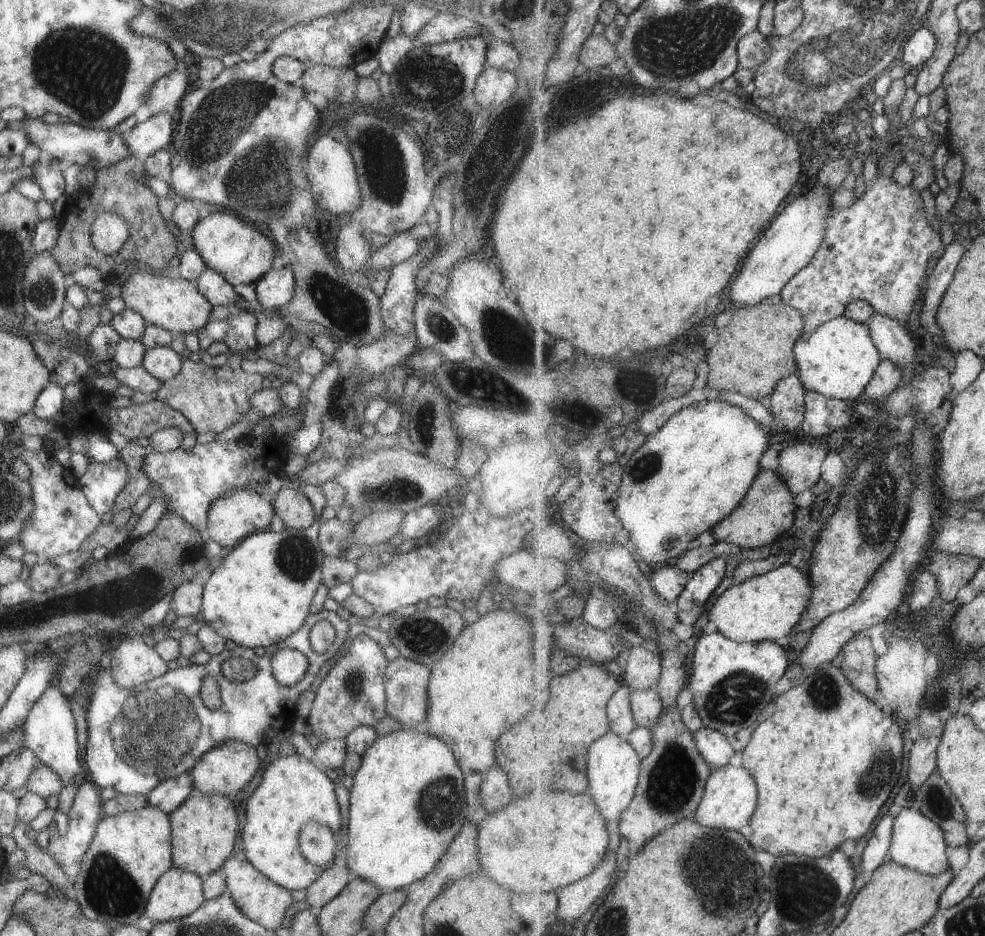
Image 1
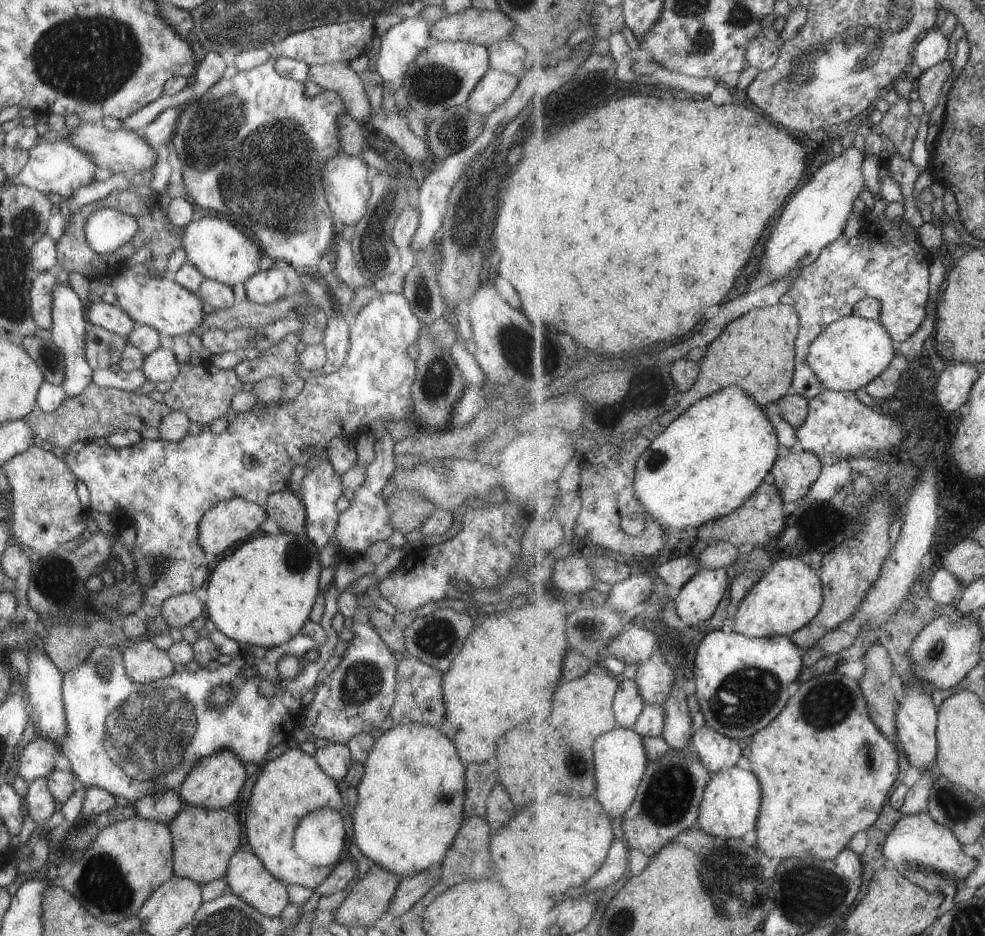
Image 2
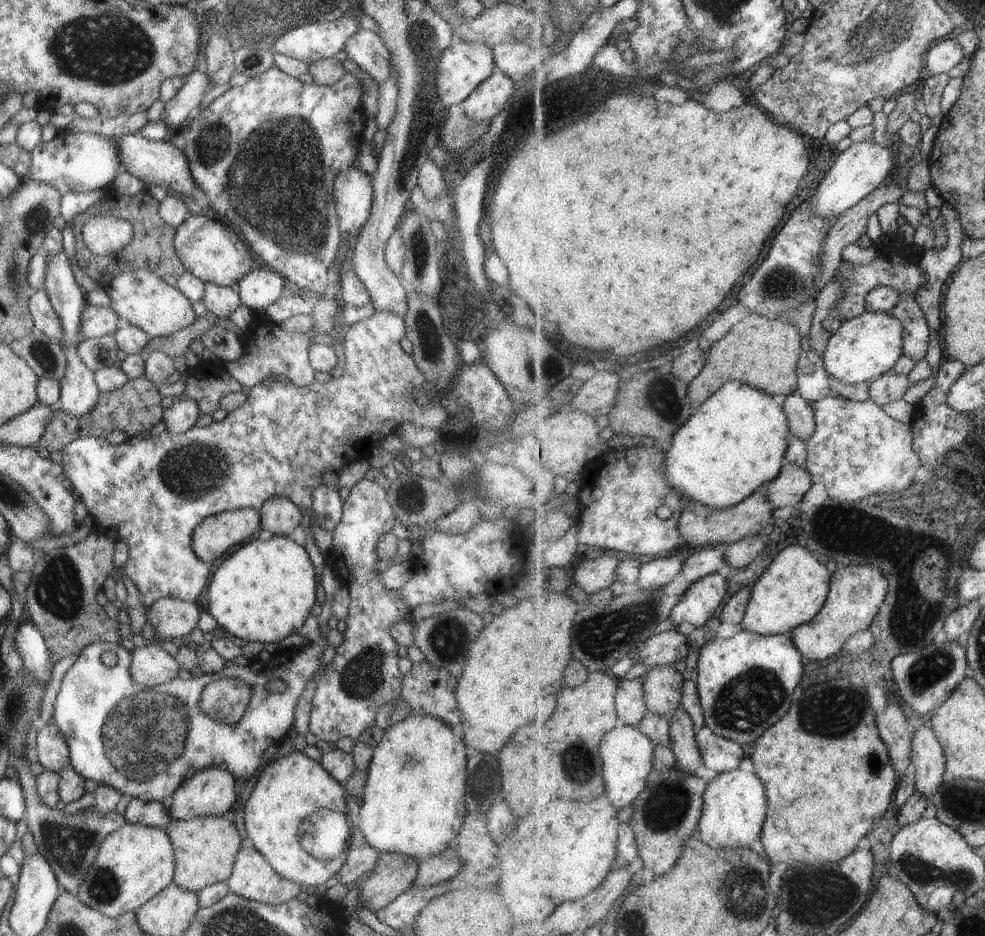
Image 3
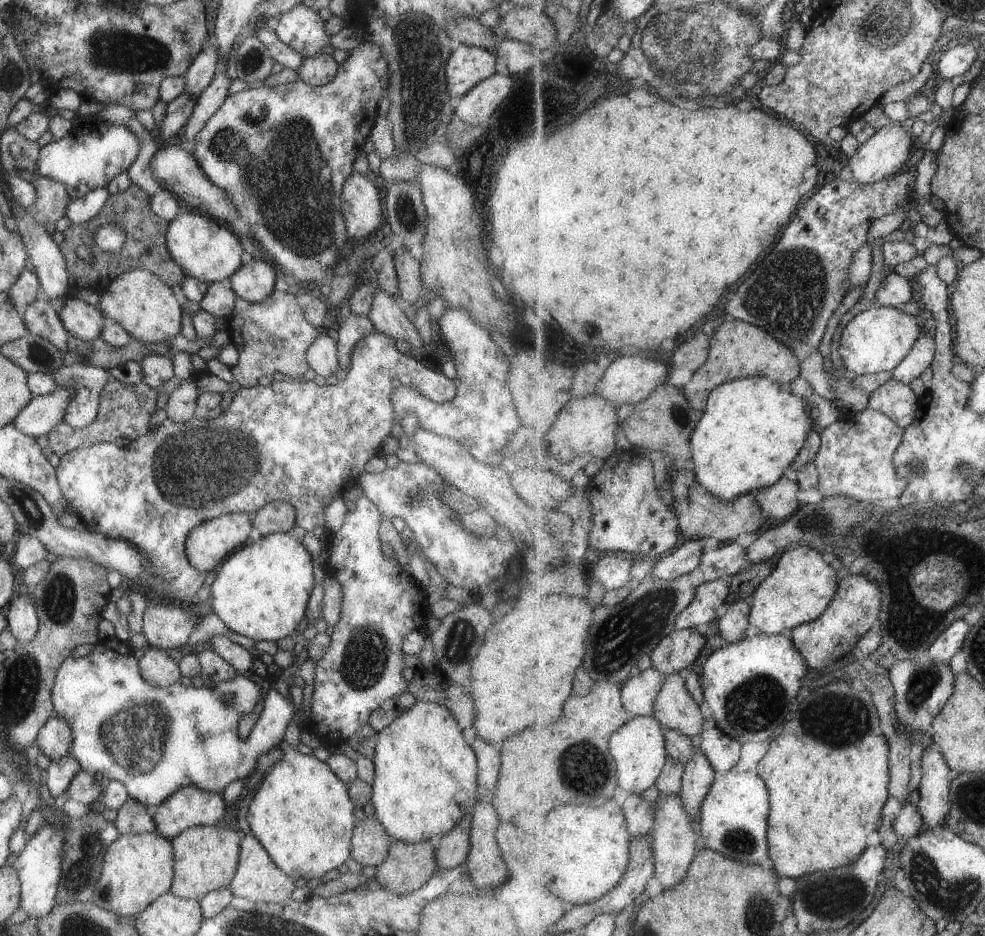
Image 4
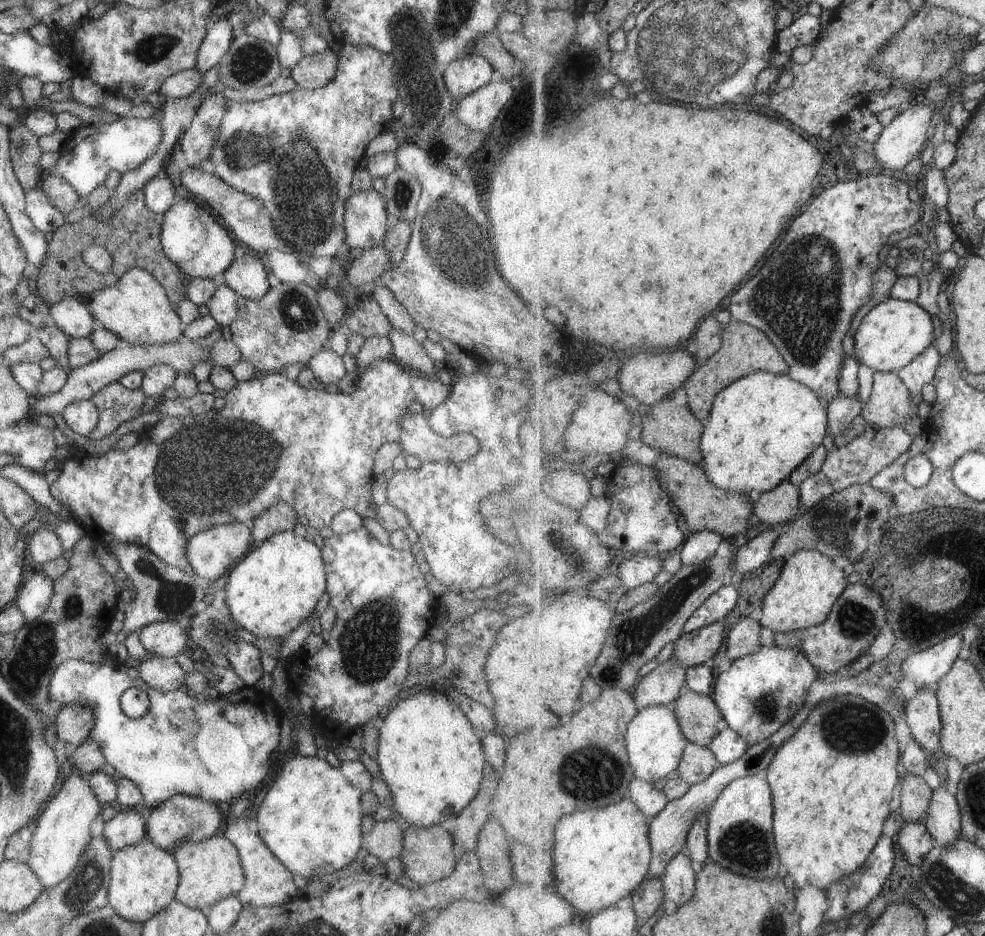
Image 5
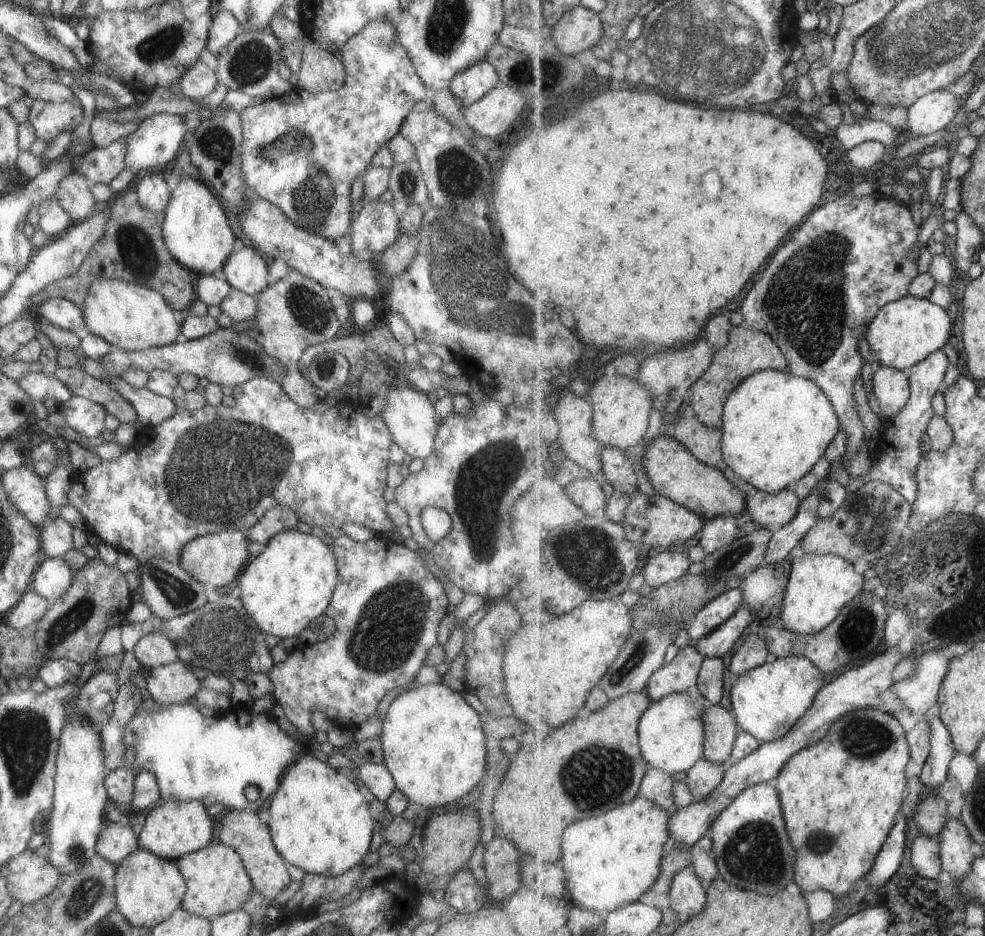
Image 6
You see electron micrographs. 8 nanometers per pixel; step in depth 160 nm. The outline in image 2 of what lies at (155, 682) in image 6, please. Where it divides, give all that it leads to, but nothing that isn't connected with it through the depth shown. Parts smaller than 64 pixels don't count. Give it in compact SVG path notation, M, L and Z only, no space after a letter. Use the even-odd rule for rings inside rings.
M149 636L133 639L131 646L127 646L126 650L123 650L121 654L124 671L129 680L132 680L134 683L150 683L174 672L174 664L168 659L167 653L157 649L151 643Z

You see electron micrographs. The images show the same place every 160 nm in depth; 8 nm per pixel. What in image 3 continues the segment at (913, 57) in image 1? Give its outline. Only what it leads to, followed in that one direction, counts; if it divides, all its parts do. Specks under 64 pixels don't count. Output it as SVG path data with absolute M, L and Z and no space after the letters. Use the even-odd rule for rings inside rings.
M954 36L939 40L927 50L925 60L927 69L934 74L951 72L955 66L959 66L965 60L965 50L957 42Z

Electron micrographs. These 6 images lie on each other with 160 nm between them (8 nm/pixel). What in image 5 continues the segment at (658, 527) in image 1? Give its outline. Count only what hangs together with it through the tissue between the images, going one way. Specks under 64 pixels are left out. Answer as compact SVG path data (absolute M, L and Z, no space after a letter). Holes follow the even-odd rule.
M760 371L733 382L715 398L711 420L701 438L709 480L733 494L775 490L825 442L827 410L817 393L789 375Z

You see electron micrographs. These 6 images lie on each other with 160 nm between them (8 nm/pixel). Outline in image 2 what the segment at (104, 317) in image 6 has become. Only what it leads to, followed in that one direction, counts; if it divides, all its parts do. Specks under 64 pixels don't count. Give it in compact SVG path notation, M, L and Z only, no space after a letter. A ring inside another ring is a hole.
M143 263L127 267L119 276L112 277L108 288L113 291L115 305L134 323L151 327L159 334L185 336L199 324L204 315L201 311L202 302L195 293L186 291L175 281L165 279L161 274L151 274Z

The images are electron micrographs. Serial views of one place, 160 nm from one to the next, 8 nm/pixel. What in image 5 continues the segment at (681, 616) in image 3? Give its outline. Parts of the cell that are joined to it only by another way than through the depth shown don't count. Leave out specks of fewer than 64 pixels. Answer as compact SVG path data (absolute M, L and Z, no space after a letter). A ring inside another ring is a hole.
M728 583L721 590L717 590L713 596L709 596L709 600L693 612L693 616L685 624L684 633L691 633L715 624L719 620L722 621L733 608L737 607L738 603L739 592L732 583Z

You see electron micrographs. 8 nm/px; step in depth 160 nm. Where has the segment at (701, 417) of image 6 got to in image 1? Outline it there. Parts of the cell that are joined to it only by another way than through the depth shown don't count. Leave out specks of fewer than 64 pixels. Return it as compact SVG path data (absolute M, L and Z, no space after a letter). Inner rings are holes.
M763 302L735 309L735 314L729 324L718 329L718 341L706 351L709 364L707 385L720 391L741 393L746 397L767 402L780 381L798 372L794 346L805 332L804 324L803 313L784 302L778 305Z

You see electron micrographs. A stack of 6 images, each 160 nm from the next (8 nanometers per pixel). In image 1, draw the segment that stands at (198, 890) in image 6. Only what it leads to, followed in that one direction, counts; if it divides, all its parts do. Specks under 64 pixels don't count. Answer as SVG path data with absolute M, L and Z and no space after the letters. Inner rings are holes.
M193 787L189 796L168 814L172 866L196 874L201 880L219 870L231 856L239 832L236 818L231 797L203 794Z

